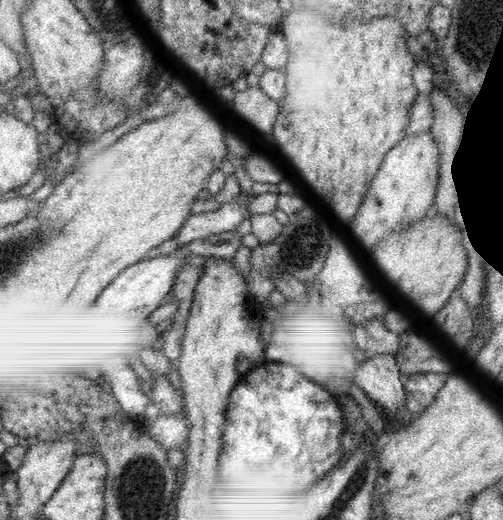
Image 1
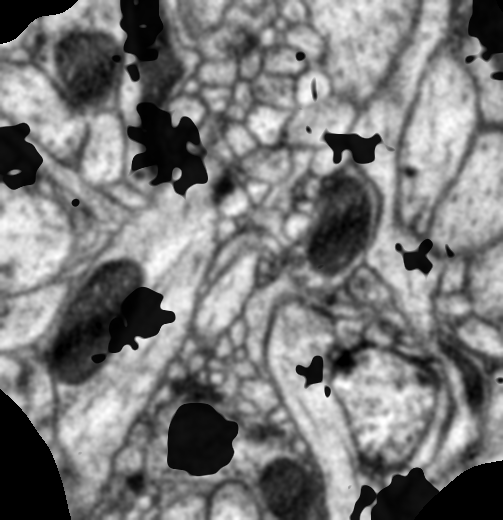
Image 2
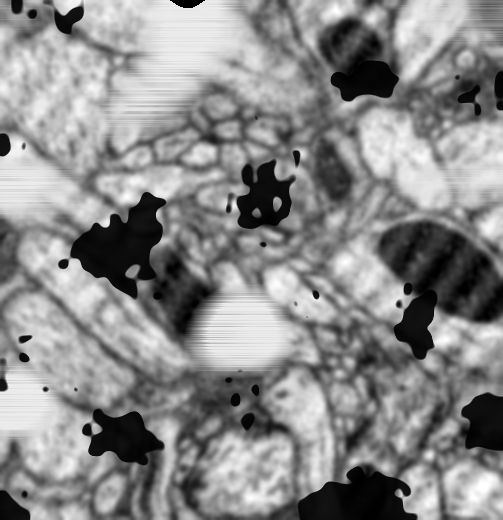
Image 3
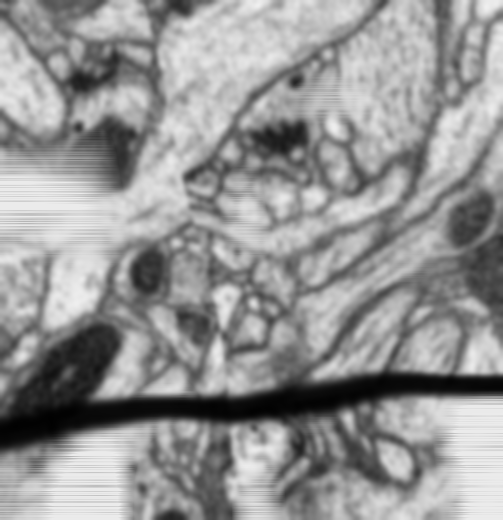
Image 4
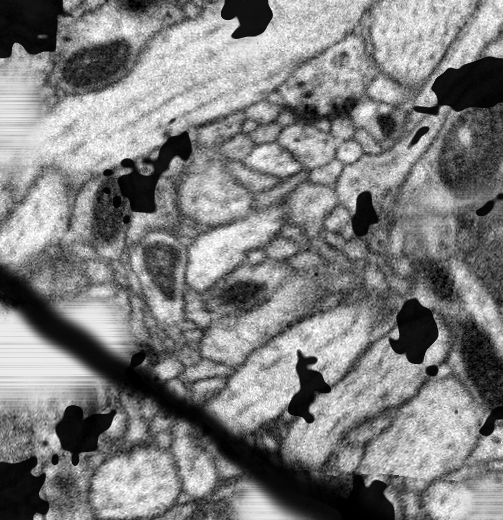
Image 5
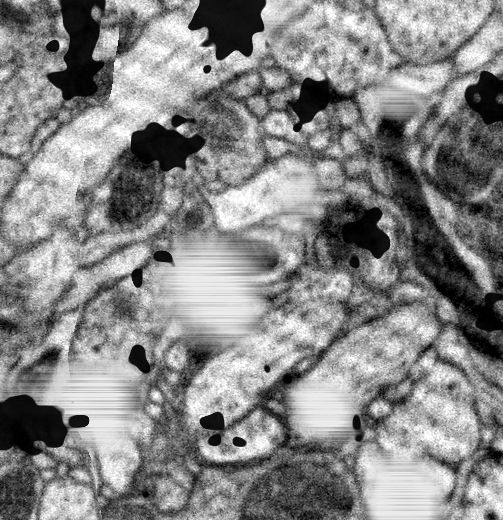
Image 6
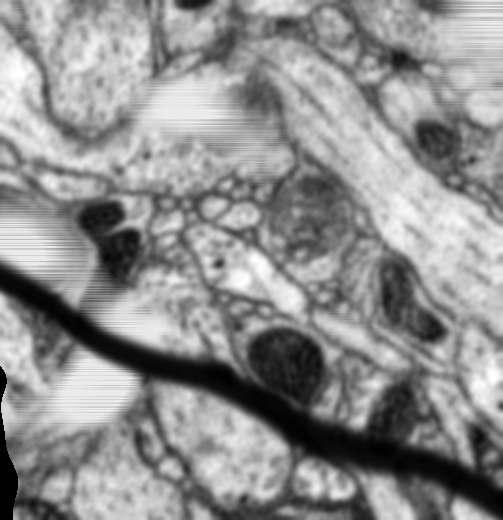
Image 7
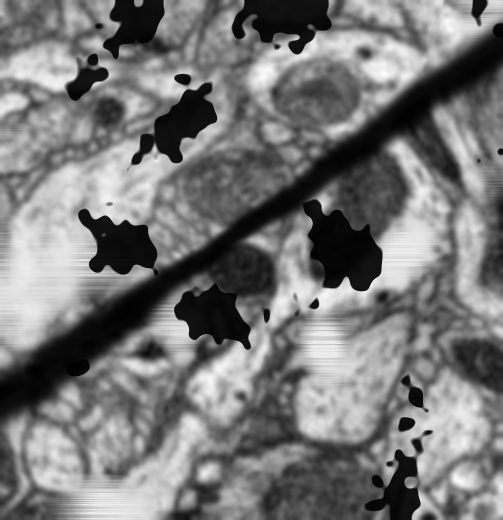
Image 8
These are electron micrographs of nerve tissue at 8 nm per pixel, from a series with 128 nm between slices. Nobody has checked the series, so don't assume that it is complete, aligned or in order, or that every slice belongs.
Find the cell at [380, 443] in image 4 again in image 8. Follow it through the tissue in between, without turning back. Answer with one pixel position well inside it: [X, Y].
[467, 475]

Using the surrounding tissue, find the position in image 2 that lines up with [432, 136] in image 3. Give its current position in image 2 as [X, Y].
[56, 196]

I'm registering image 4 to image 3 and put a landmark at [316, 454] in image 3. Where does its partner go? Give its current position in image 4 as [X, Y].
[221, 489]

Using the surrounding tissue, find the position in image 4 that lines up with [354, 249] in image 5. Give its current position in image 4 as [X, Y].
[328, 318]

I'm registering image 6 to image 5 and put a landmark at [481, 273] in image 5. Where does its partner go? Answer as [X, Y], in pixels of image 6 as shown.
[482, 255]

